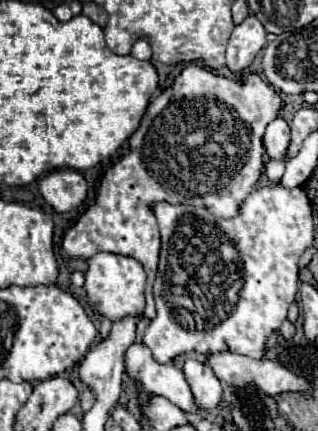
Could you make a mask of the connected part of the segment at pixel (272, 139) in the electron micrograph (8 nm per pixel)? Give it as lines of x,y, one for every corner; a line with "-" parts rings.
278,116
266,128
264,148
270,158
284,158
288,142
290,142
290,126
282,116

